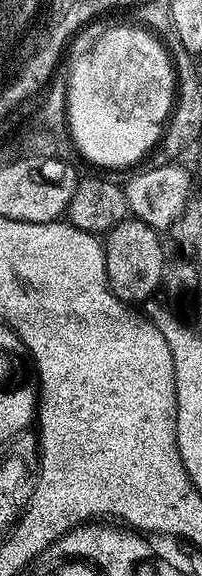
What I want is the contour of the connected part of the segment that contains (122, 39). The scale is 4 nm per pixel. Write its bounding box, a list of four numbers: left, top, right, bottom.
[65,22,177,168]

